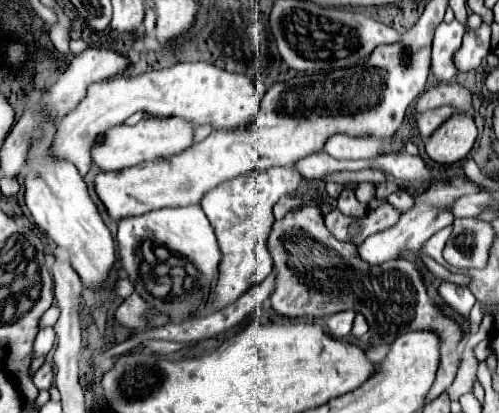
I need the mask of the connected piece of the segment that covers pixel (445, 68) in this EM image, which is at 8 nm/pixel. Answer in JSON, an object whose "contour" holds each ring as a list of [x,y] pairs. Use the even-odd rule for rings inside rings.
{"contour":[[[457,20],[437,26],[433,40],[433,56],[431,56],[431,70],[437,76],[437,80],[449,80],[457,74],[453,66],[453,54],[461,46],[463,34],[465,30]]]}

